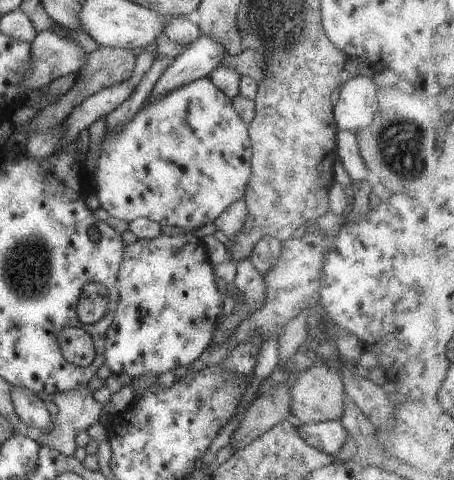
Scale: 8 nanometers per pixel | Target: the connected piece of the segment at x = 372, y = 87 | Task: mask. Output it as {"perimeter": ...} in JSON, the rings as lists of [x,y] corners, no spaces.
{"perimeter":[[[363,75],[348,76],[341,84],[338,102],[333,108],[338,131],[367,127],[378,113],[378,86]]]}

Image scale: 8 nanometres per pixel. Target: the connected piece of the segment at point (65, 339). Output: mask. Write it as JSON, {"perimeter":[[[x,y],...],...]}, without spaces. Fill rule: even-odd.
{"perimeter":[[[79,328],[63,329],[58,335],[64,358],[78,367],[87,367],[96,358],[92,337]]]}

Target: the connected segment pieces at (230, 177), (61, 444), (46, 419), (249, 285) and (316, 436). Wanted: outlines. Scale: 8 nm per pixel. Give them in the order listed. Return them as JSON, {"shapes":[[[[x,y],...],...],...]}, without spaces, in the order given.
{"shapes":[[[[207,77],[185,84],[164,98],[146,102],[136,116],[119,133],[104,137],[98,170],[95,195],[110,217],[131,223],[135,218],[146,217],[159,225],[180,226],[195,231],[214,222],[233,202],[245,198],[246,185],[251,171],[253,144],[247,125],[228,98]]],[[[87,385],[53,394],[50,398],[58,406],[58,415],[53,422],[55,428],[46,435],[42,434],[36,441],[62,454],[73,455],[77,447],[76,435],[101,418],[103,404],[94,398]]],[[[26,387],[11,388],[11,399],[15,408],[15,414],[28,426],[28,429],[46,432],[47,426],[52,424],[52,414],[46,409],[37,393]]],[[[243,258],[236,265],[237,273],[234,282],[239,290],[240,302],[235,302],[234,311],[226,320],[222,321],[222,324],[219,324],[221,320],[218,321],[212,343],[221,343],[224,339],[227,339],[227,336],[235,329],[235,326],[240,321],[243,321],[246,315],[250,316],[254,311],[262,308],[265,303],[265,282],[261,272],[252,264],[251,258]]],[[[341,419],[302,424],[299,435],[310,445],[326,454],[335,455],[347,441],[347,430]]]]}

